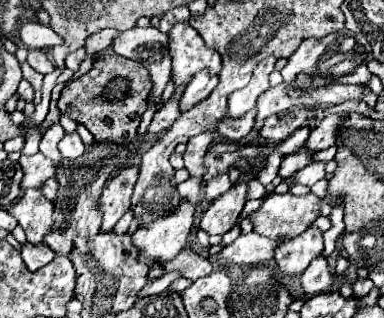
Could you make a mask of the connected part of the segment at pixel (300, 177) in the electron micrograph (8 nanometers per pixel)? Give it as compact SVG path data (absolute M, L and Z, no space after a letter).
M310 162L306 168L302 168L300 172L296 172L294 176L283 179L282 182L294 184L306 184L306 186L314 186L318 180L322 180L326 176L324 172L324 162Z

